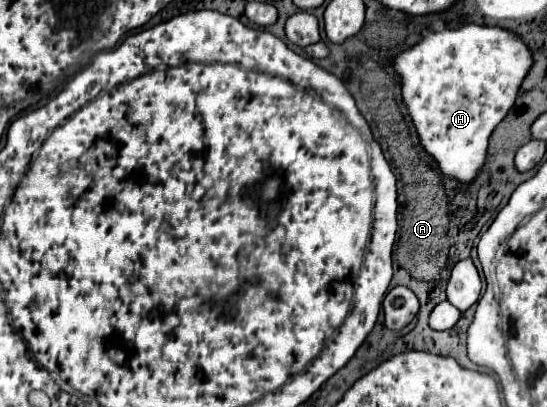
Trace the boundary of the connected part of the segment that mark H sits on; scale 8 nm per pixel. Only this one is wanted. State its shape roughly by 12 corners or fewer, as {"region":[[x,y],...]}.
{"region":[[477,24],[393,60],[421,144],[473,182],[531,52]]}

